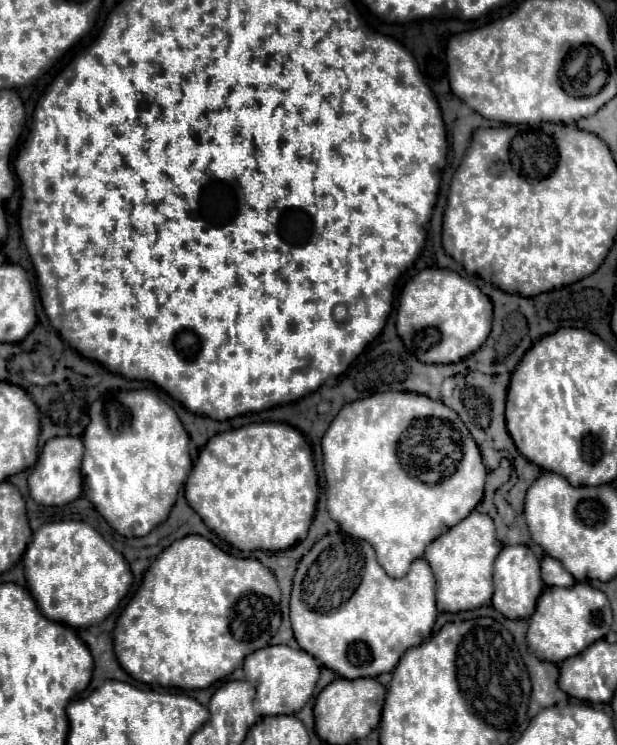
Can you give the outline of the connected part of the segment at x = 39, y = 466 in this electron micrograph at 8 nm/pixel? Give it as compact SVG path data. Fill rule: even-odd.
M52 437L50 441L46 441L38 457L38 463L34 465L28 477L30 497L40 505L66 505L78 499L82 493L82 475L80 475L82 455L84 445L80 437Z

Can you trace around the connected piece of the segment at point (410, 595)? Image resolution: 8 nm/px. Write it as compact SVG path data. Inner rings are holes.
M368 541L362 545L362 553L366 553L366 573L362 573L362 585L354 589L354 597L350 597L342 609L334 609L334 613L326 613L326 617L322 617L322 613L310 613L310 609L302 609L302 601L298 601L298 581L302 581L302 573L306 573L306 565L310 565L314 557L302 557L292 579L290 621L298 645L324 667L346 679L378 677L380 673L390 673L406 649L422 645L430 637L438 615L434 597L436 581L428 561L414 561L408 575L394 579L378 565L376 553ZM354 643L364 643L368 657L356 657L352 661L348 649Z

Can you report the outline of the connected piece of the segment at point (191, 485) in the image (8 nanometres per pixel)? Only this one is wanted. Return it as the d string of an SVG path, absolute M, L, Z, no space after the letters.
M276 421L216 433L200 449L184 495L204 523L240 551L294 547L306 539L318 501L312 449L298 429Z

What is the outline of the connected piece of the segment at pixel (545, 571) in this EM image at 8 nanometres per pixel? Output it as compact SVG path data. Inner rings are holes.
M542 557L542 581L546 585L558 585L558 587L570 587L574 583L574 577L562 567L560 561L554 561L554 557Z

